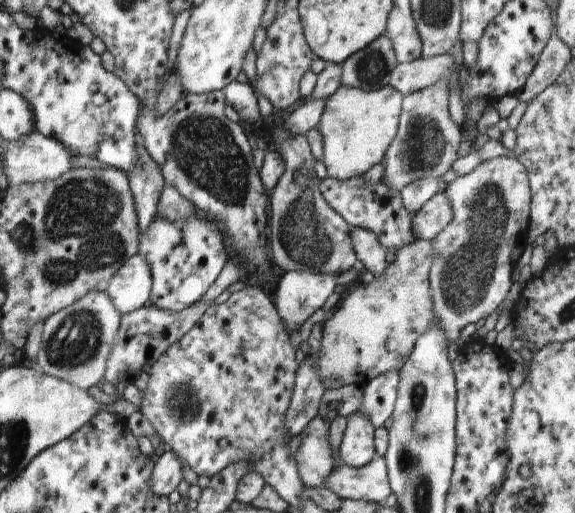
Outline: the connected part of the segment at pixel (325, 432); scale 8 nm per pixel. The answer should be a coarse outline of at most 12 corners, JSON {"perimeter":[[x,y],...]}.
{"perimeter":[[318,414],[293,455],[300,480],[322,486],[335,467],[329,424]]}

